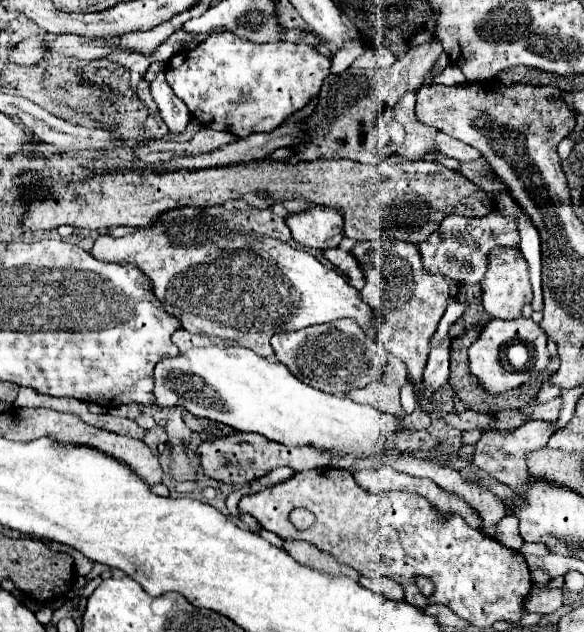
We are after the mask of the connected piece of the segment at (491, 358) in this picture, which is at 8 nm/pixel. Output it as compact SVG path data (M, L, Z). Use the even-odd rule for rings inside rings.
M492 318L480 332L478 340L470 346L468 350L468 358L470 358L470 370L474 376L478 376L480 384L492 392L492 394L500 394L512 388L518 388L530 380L538 376L540 370L548 364L550 356L548 356L548 348L546 348L546 334L542 330L540 324L536 324L532 318L514 318L514 320L500 320L500 318ZM512 344L524 344L530 352L530 362L532 362L532 370L517 372L514 368L510 368L508 358L506 358L506 348Z

